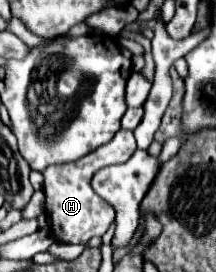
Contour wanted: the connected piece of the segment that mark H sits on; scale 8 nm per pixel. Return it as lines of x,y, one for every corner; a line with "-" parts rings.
119,130
115,138
91,154
79,158
77,162
71,164
59,164
59,166
49,166
43,170
45,184
45,214
51,224
51,232
57,242
65,244
87,244
93,236
103,236
109,226
115,220
115,210
111,204
107,204
103,198
99,198
93,188
91,188
91,176
111,164
123,164
127,158
131,158
131,152
135,152
137,144
133,138
133,132
129,130

